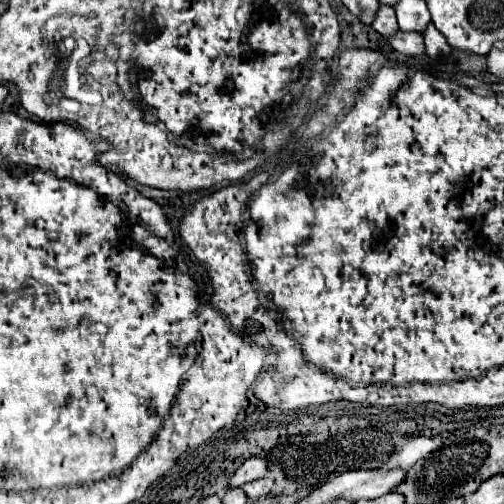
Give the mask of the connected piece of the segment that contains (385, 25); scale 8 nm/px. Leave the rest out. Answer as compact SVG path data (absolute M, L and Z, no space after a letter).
M380 5L372 23L372 29L378 31L380 35L392 35L394 31L398 31L398 23L396 23L396 15L394 9L390 5Z

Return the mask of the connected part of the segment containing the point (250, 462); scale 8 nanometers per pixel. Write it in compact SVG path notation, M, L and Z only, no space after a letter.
M250 457L250 459L246 459L246 461L242 463L242 467L238 467L238 471L230 477L228 487L234 489L234 487L240 487L240 485L244 485L244 483L248 483L248 481L260 479L260 477L266 475L266 471L268 471L268 469L266 469L266 463L264 463L262 459Z

